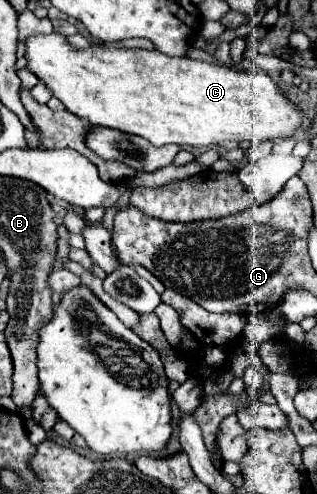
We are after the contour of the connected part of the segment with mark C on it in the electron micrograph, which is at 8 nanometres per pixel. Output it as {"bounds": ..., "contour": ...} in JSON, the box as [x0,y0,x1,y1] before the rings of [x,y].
{"bounds":[23,31,301,151],"contour":[[[57,31],[49,35],[31,35],[23,43],[27,69],[51,89],[51,93],[65,105],[69,113],[79,115],[91,125],[139,135],[157,147],[177,143],[199,151],[209,145],[223,145],[229,141],[251,141],[253,145],[259,145],[265,139],[291,137],[301,125],[301,115],[297,107],[285,99],[279,83],[273,81],[265,71],[237,71],[207,61],[197,61],[189,57],[167,57],[159,51],[145,49],[103,45],[75,49],[73,45],[69,45],[67,37]]]}

